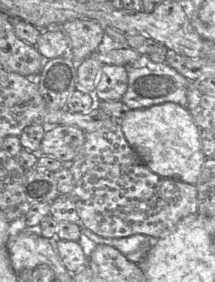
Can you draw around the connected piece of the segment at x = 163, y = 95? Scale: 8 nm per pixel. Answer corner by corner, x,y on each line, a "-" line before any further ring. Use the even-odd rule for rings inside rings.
168,64
130,68
128,87
121,101
129,109
148,108
173,102
187,108
187,91
192,81

